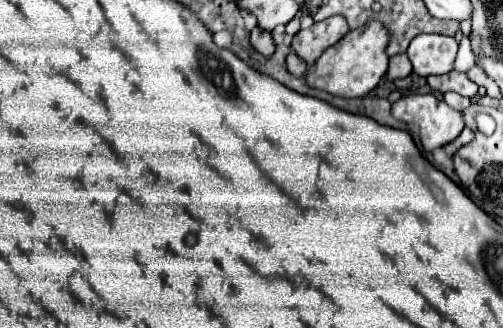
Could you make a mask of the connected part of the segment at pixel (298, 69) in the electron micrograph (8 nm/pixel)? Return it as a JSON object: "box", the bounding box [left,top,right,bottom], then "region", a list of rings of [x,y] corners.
{"box":[286,51,306,77],"region":[[[290,51],[290,55],[286,57],[286,67],[288,67],[288,71],[294,75],[294,77],[302,77],[304,73],[306,73],[306,63],[294,53],[294,51]]]}

